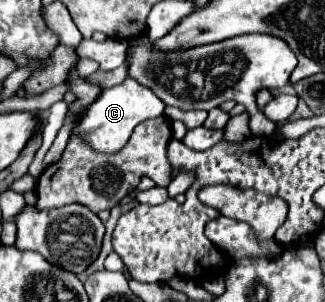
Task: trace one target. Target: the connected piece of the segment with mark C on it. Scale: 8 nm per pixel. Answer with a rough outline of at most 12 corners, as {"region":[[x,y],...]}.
{"region":[[126,78],[78,116],[72,134],[116,154],[164,102]]}

